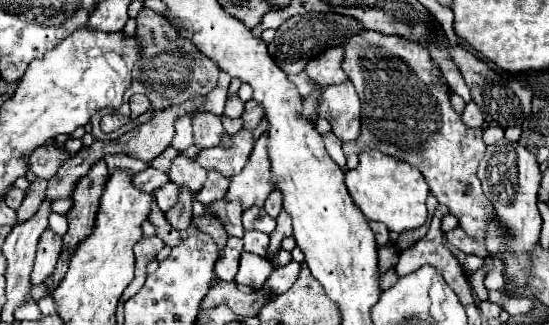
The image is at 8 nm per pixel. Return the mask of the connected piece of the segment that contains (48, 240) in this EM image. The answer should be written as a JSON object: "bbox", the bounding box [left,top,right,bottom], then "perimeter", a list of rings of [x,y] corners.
{"bbox":[30,229,62,285],"perimeter":[[[46,229],[38,243],[38,253],[36,253],[36,261],[34,261],[32,279],[30,279],[32,285],[44,283],[54,273],[60,251],[62,251],[62,237],[52,233],[50,229]]]}

